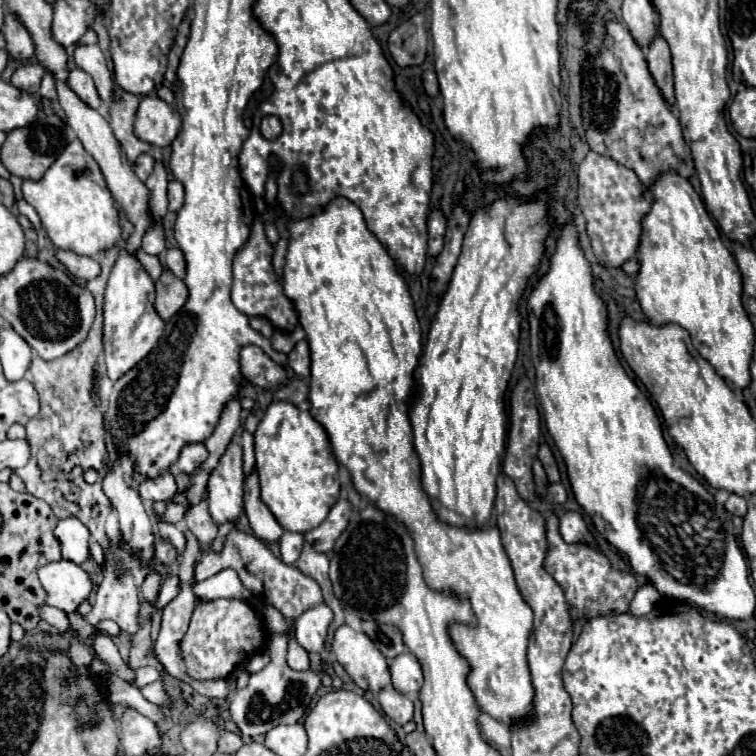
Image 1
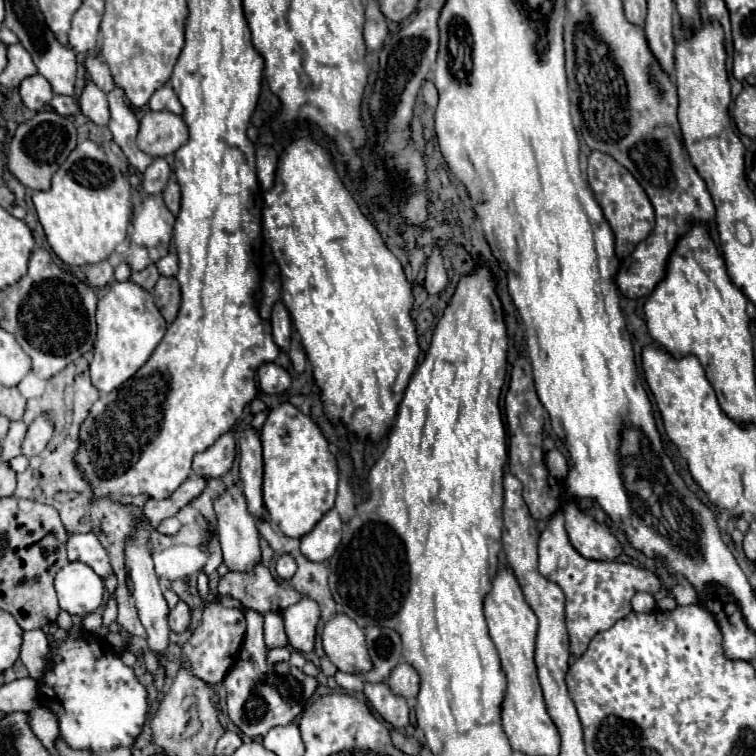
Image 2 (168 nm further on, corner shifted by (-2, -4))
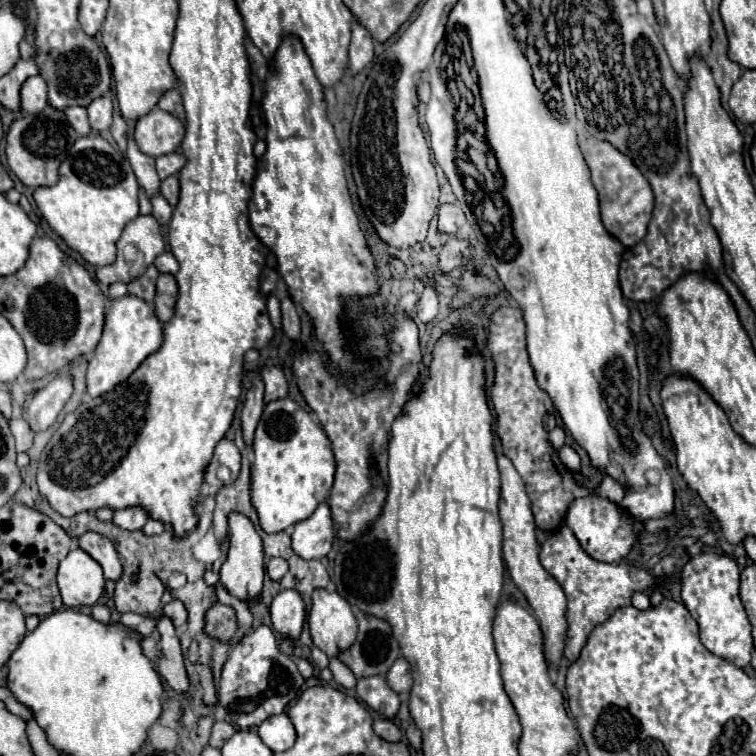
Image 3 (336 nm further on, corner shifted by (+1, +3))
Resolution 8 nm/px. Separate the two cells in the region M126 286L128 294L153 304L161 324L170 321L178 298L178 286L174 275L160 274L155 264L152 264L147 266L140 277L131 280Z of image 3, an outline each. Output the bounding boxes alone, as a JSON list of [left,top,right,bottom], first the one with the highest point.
[[126,264,159,304],[153,274,178,324]]

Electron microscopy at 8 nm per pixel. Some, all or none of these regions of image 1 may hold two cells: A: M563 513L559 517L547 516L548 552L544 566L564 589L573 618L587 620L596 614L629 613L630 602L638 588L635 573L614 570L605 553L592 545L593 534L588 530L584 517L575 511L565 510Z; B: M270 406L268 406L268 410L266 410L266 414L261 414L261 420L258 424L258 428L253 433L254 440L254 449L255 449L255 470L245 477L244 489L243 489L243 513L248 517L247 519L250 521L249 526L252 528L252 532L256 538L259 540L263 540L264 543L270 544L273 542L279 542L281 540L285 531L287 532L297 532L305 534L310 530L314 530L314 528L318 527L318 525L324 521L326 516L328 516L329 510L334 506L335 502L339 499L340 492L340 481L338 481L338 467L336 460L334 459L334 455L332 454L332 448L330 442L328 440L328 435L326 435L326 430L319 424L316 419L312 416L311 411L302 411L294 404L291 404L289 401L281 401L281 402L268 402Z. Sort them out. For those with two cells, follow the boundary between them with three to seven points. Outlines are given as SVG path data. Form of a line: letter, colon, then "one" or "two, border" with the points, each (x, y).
A: two, border (559, 517), (558, 532), (565, 541), (568, 543), (583, 541), (591, 544)
B: two, border (255, 468), (259, 485), (259, 497), (284, 531)

